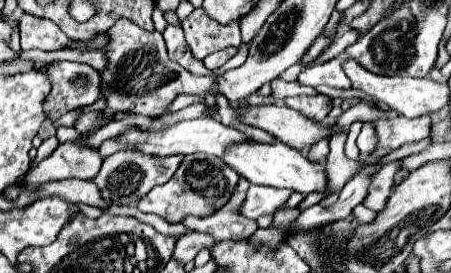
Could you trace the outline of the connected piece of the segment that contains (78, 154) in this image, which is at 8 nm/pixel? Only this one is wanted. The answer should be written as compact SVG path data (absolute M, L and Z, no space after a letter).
M61 144L49 158L39 162L33 170L23 178L23 186L39 186L49 180L63 178L81 178L91 180L99 168L103 158L95 148L85 148L81 144Z

